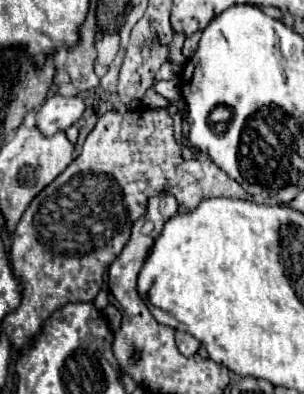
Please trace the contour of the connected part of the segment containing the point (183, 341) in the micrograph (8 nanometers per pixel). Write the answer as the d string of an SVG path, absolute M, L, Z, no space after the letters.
M176 331L176 345L178 345L178 349L180 349L182 355L190 357L190 355L194 355L198 351L200 341L196 337L184 333L184 331Z

